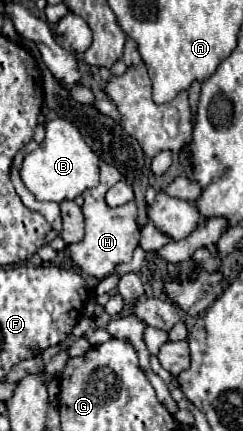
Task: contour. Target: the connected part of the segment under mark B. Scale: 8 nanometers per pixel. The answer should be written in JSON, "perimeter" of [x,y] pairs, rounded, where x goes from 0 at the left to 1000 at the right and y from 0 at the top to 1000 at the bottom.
{"perimeter":[[[235,269],[193,283],[185,325],[160,334],[160,343],[103,367],[86,413],[152,464],[210,464],[235,473],[259,464],[309,464],[358,436],[407,427],[407,362],[383,353],[383,343],[366,343],[350,316],[284,274]]]}

